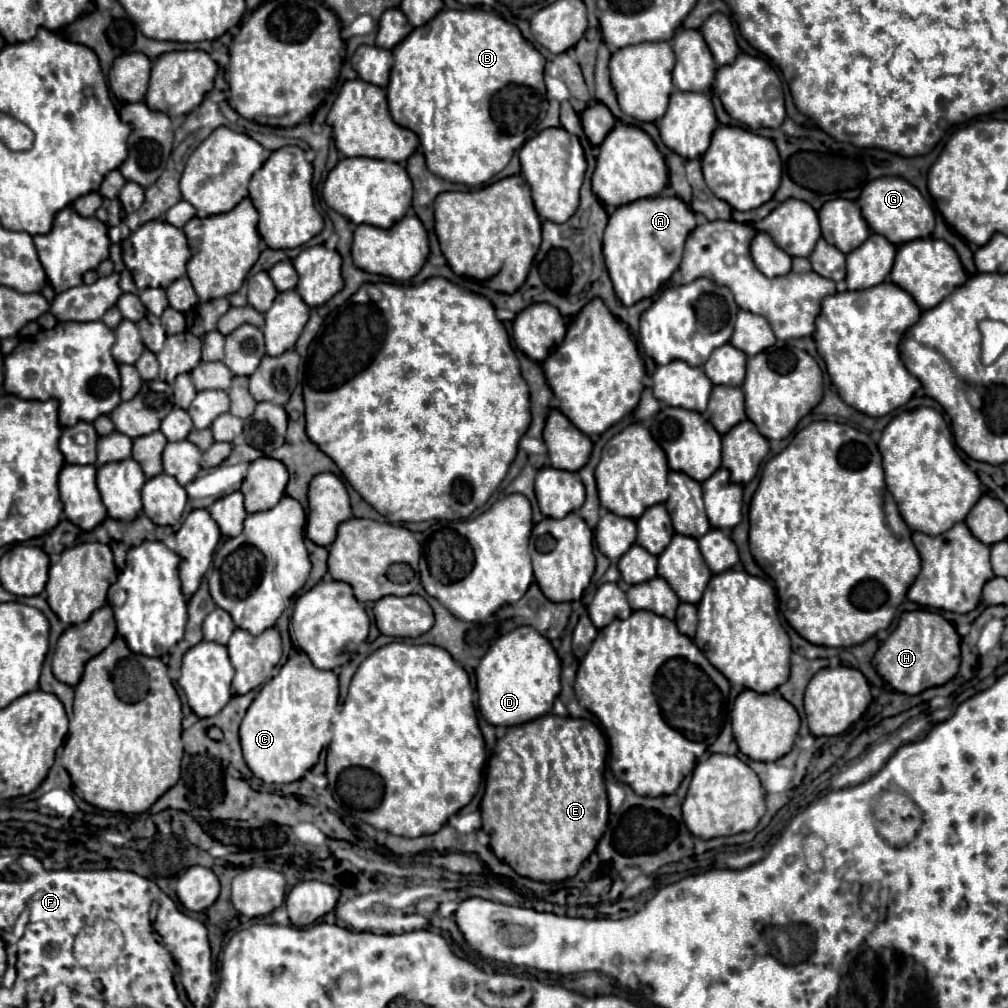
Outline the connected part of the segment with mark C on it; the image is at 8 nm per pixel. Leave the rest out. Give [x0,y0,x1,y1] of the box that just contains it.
[240,650,338,784]

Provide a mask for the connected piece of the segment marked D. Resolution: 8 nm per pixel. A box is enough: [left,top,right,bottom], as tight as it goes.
[476,626,560,726]

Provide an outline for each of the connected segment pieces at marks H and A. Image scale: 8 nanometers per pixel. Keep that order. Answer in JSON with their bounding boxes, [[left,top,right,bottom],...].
[[872,612,960,694],[604,196,698,306]]

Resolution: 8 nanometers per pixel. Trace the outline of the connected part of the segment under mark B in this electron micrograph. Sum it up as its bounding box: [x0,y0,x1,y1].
[386,8,546,186]

